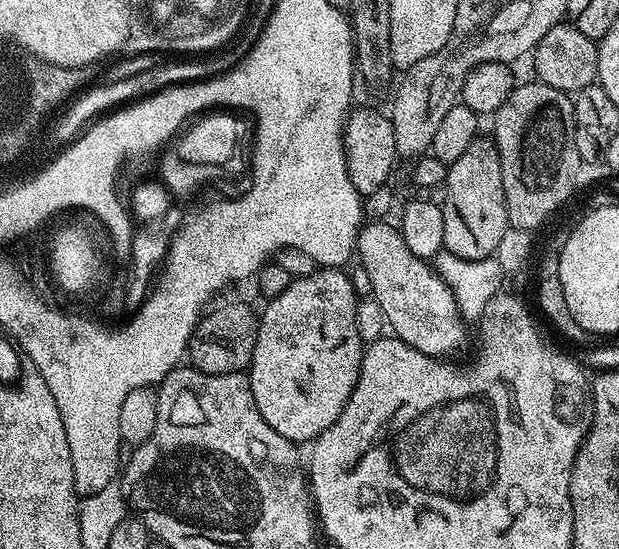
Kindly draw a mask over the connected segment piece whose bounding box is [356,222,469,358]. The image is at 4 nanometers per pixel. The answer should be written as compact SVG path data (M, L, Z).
M365 223L356 239L358 264L368 278L371 299L382 310L384 323L397 340L427 356L455 357L452 355L462 351L468 340L469 328L458 310L456 296L429 261L410 254L410 246L406 246L399 227L390 225Z

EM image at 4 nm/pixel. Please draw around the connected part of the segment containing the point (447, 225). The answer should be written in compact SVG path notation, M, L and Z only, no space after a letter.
M477 138L466 146L462 158L446 168L446 189L448 197L442 200L444 210L444 248L449 252L458 254L458 258L467 260L486 260L497 251L502 234L510 226L508 223L508 211L506 210L506 198L502 186L502 162L498 158L496 142L491 138Z

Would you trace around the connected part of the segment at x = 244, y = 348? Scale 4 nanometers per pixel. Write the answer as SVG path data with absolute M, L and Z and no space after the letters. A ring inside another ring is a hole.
M224 304L221 308L215 308L213 307L197 325L192 341L188 343L186 349L187 359L191 367L206 374L244 372L252 363L256 345L257 309L252 309L248 304Z

